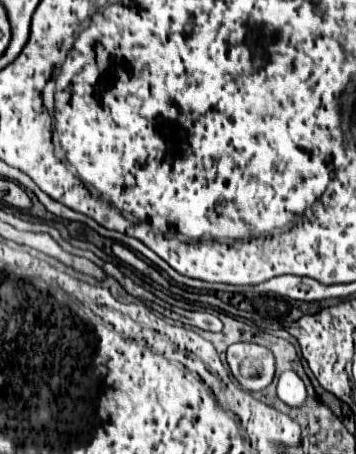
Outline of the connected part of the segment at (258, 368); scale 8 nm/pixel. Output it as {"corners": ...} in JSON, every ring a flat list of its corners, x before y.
{"corners":[[237,342,227,348,231,374,245,390,263,390,275,374,275,356,269,348,253,342]]}

